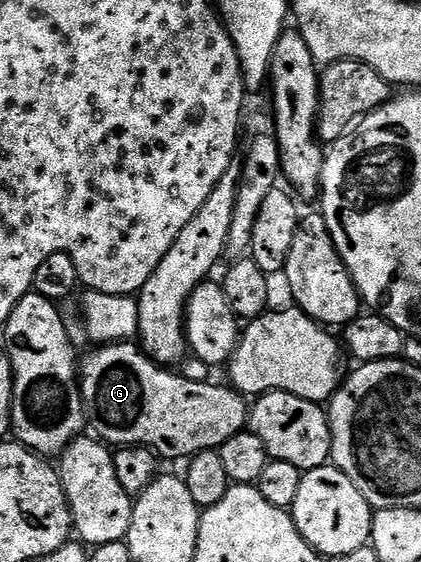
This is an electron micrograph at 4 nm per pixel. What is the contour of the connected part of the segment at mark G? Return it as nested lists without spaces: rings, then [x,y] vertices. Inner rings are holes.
[[[116,343],[116,344],[100,344],[98,347],[92,348],[92,353],[81,361],[81,384],[83,387],[83,402],[87,408],[87,419],[90,428],[93,430],[96,438],[102,439],[111,447],[142,447],[151,450],[152,453],[160,458],[166,457],[183,457],[182,459],[190,459],[196,457],[199,453],[204,453],[210,449],[219,450],[225,443],[229,443],[229,439],[233,439],[233,435],[244,432],[249,425],[249,401],[244,394],[240,393],[234,387],[228,387],[226,384],[215,385],[211,381],[205,383],[193,383],[193,379],[185,379],[182,372],[172,371],[170,368],[158,365],[156,361],[151,360],[142,348],[135,343]]]

